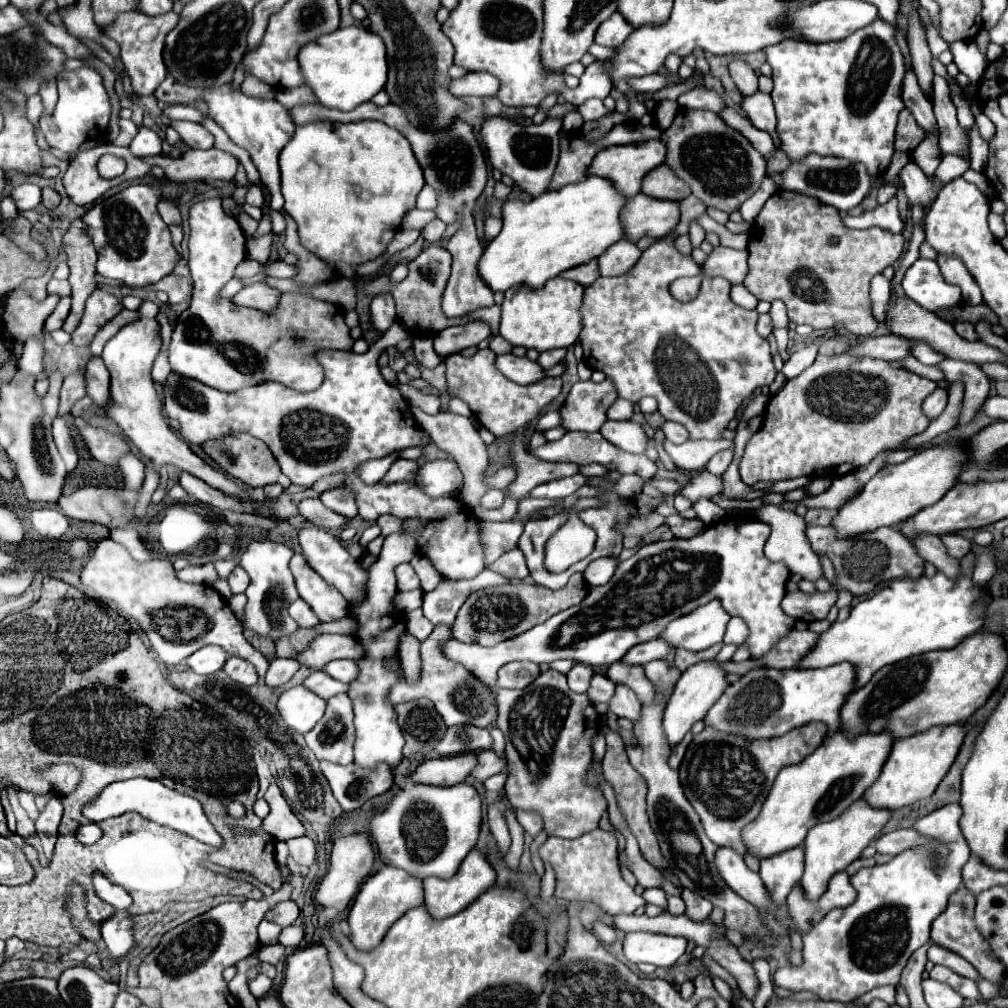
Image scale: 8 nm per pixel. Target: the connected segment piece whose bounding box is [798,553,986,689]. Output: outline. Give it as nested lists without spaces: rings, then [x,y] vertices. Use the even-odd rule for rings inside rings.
[[[968,553],[962,561],[964,575],[958,581],[948,579],[944,573],[920,579],[896,579],[880,589],[874,597],[860,601],[846,621],[834,621],[832,627],[822,633],[808,655],[798,663],[798,669],[830,667],[838,663],[850,663],[856,671],[854,687],[860,689],[868,679],[884,665],[898,663],[912,655],[928,653],[934,649],[952,649],[968,635],[974,635],[984,621],[986,605],[978,603],[982,587],[972,583],[974,553]]]

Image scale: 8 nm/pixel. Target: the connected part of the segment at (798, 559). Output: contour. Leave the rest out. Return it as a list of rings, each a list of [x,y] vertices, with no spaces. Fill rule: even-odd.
[[[760,505],[754,515],[764,521],[764,523],[770,523],[772,525],[772,535],[770,539],[766,541],[766,557],[772,559],[772,561],[782,561],[790,573],[798,573],[802,575],[802,579],[808,579],[808,581],[818,581],[820,577],[824,577],[824,571],[822,571],[822,565],[820,565],[820,559],[818,555],[810,549],[810,543],[806,541],[804,537],[804,517],[796,515],[794,511],[786,511],[782,509],[780,505]]]

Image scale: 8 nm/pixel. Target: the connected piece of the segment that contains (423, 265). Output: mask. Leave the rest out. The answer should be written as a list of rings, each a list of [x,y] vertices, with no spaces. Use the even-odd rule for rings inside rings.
[[[426,245],[424,251],[412,259],[408,263],[408,277],[400,283],[376,283],[374,279],[368,279],[366,283],[366,293],[368,295],[378,295],[378,293],[390,293],[394,303],[396,303],[396,315],[402,321],[402,325],[406,329],[412,329],[412,333],[438,333],[446,327],[452,325],[464,325],[470,321],[478,321],[478,319],[448,319],[444,317],[444,313],[440,311],[440,299],[446,287],[446,281],[450,277],[450,253],[446,249],[442,249],[440,245]]]

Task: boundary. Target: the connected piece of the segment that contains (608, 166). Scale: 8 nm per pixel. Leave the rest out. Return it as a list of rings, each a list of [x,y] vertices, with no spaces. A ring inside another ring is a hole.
[[[650,139],[650,141],[644,141],[644,143],[634,143],[634,145],[618,145],[618,147],[606,147],[602,151],[598,151],[598,155],[594,157],[592,165],[590,165],[590,175],[598,175],[598,177],[604,177],[608,179],[616,191],[624,197],[634,197],[636,193],[640,193],[640,183],[642,183],[642,177],[662,165],[666,159],[666,147],[660,139]]]

